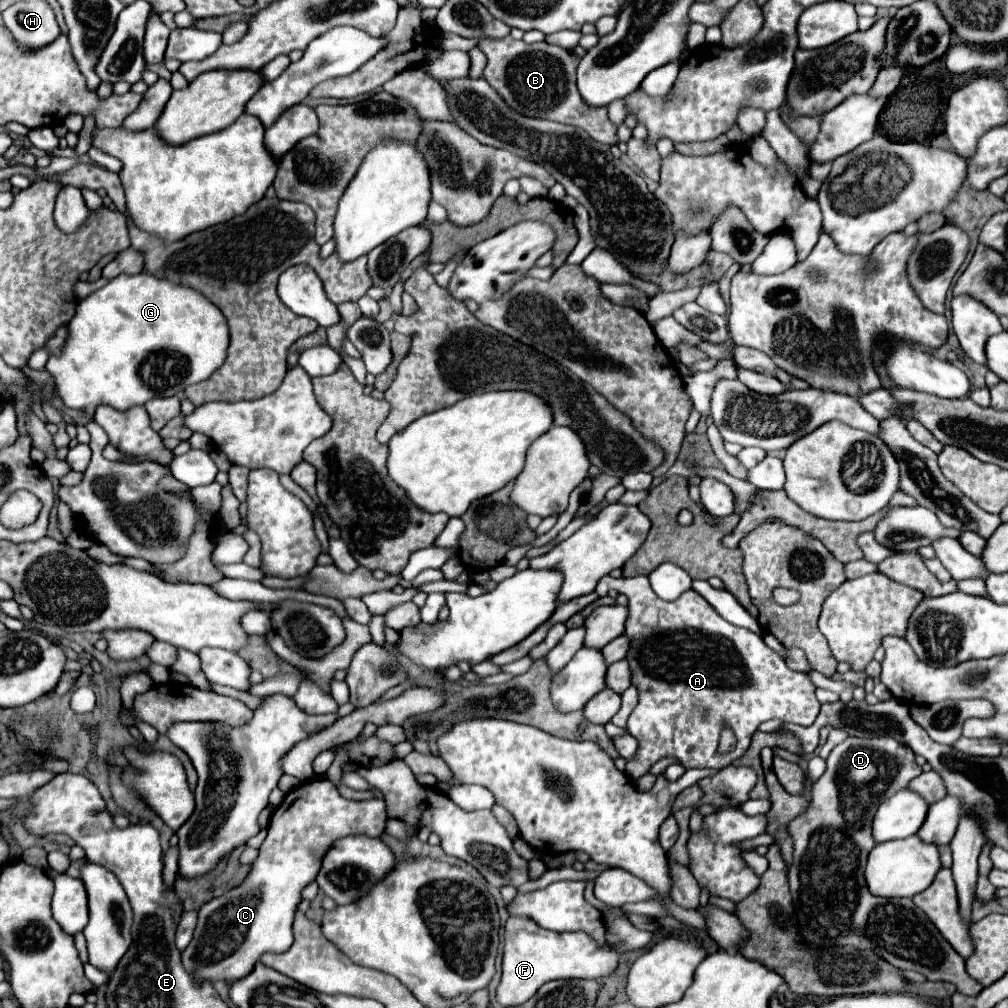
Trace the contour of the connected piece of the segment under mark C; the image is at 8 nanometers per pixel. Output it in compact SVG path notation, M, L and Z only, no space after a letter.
M329 780L301 784L275 808L267 838L247 878L199 910L195 936L181 954L183 966L201 980L231 982L247 976L263 952L289 950L301 890L315 880L325 852L349 834L375 838L385 830L385 822L387 812L381 798L353 802L343 798Z

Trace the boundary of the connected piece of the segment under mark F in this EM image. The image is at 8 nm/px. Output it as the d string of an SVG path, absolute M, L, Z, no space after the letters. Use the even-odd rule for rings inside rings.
M511 916L505 924L503 978L497 988L499 1006L527 1002L541 984L555 978L603 978L615 972L621 952L609 944L601 946L585 932L551 932L525 916Z

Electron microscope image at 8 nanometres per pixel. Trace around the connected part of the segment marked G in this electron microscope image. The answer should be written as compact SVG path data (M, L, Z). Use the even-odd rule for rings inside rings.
M149 272L137 276L117 276L101 290L93 292L77 304L77 312L69 322L69 338L61 356L49 356L47 370L55 380L57 394L69 408L83 408L89 414L97 406L107 404L127 410L145 404L155 396L177 396L191 384L207 380L223 362L229 348L229 328L221 308L201 296L195 288L155 280Z

